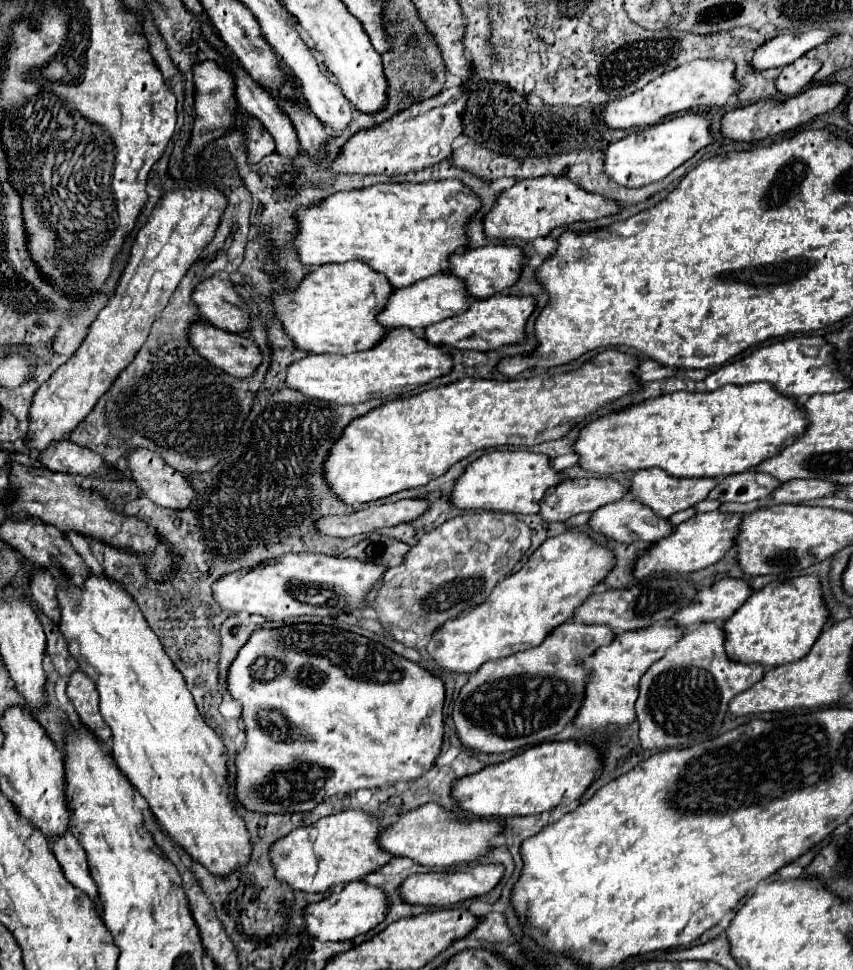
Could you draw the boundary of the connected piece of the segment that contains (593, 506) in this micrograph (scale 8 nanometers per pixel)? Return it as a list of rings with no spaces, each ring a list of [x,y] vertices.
[[[611,478],[567,480],[553,488],[557,504],[549,506],[541,502],[541,516],[545,522],[565,522],[581,512],[595,512],[597,508],[617,502],[629,494],[629,488]]]

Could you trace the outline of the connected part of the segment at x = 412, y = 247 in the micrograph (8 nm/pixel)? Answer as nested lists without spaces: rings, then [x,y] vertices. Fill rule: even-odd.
[[[437,180],[437,182],[389,182],[375,184],[363,190],[337,192],[315,208],[299,208],[297,222],[299,234],[295,244],[299,248],[299,258],[305,266],[339,264],[349,260],[359,260],[369,264],[373,270],[387,276],[393,288],[411,286],[423,278],[435,276],[449,270],[449,258],[465,250],[469,238],[465,234],[465,224],[479,212],[481,200],[477,194],[465,186],[461,180]]]

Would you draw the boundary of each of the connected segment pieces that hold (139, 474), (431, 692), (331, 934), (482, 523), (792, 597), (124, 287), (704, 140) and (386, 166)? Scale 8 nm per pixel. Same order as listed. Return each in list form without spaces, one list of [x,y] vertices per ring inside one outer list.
[[[133,450],[127,456],[129,462],[129,476],[131,480],[143,490],[149,500],[159,504],[161,508],[171,510],[185,510],[195,498],[195,488],[189,480],[167,466],[155,452]]]
[[[293,624],[281,628],[261,628],[251,634],[249,642],[239,650],[239,656],[229,668],[229,692],[235,700],[243,704],[243,722],[247,726],[247,746],[237,754],[237,796],[247,810],[255,812],[309,812],[323,798],[335,794],[351,794],[359,788],[381,788],[395,782],[409,782],[427,772],[443,744],[443,702],[445,702],[445,684],[441,678],[429,674],[419,664],[395,654],[387,646],[373,642],[365,636],[339,630],[335,626],[323,624]]]
[[[353,882],[353,884],[347,884],[341,892],[333,892],[325,900],[317,902],[313,910],[305,912],[305,920],[307,920],[309,932],[313,932],[317,940],[333,940],[333,942],[353,940],[361,934],[367,934],[377,924],[381,924],[389,912],[389,904],[391,902],[381,888],[369,886],[365,882]]]
[[[473,512],[455,516],[453,520],[445,522],[443,526],[427,532],[421,536],[417,546],[409,550],[405,556],[405,572],[397,574],[393,580],[381,584],[371,598],[369,606],[377,612],[379,622],[389,622],[393,626],[393,638],[409,648],[415,648],[417,642],[427,634],[433,632],[443,622],[457,618],[465,610],[471,610],[485,602],[491,590],[511,574],[513,566],[523,558],[523,554],[531,546],[531,528],[517,520],[513,514],[505,512]]]
[[[815,574],[797,576],[787,582],[773,582],[753,592],[747,602],[725,622],[725,648],[729,658],[745,664],[761,664],[765,670],[795,662],[811,650],[829,622],[829,608],[823,602],[821,582]]]
[[[193,184],[183,186],[177,190],[165,192],[159,202],[155,204],[153,212],[149,214],[147,222],[139,228],[135,242],[131,246],[131,258],[121,274],[121,280],[117,284],[115,294],[109,298],[105,308],[97,314],[95,322],[89,328],[87,338],[79,346],[79,350],[71,356],[67,364],[63,364],[33,396],[31,408],[29,408],[29,428],[25,434],[25,448],[43,452],[49,444],[67,440],[71,432],[77,428],[79,422],[87,418],[87,414],[95,408],[97,400],[113,386],[117,376],[133,362],[135,354],[143,346],[143,342],[149,336],[151,324],[161,314],[161,310],[167,306],[171,294],[175,292],[181,278],[187,274],[189,266],[199,258],[203,248],[213,240],[215,230],[219,226],[219,218],[227,206],[227,196],[221,188],[213,184]]]
[[[699,114],[677,116],[645,130],[633,132],[615,144],[609,144],[609,148],[605,150],[605,174],[627,188],[653,184],[669,176],[677,166],[685,164],[695,152],[709,146],[711,142],[711,122],[707,118]]]
[[[459,84],[439,96],[413,104],[395,114],[389,122],[355,134],[343,148],[331,170],[335,174],[407,174],[429,168],[451,156],[451,142],[463,132],[463,112],[469,100],[469,90]]]

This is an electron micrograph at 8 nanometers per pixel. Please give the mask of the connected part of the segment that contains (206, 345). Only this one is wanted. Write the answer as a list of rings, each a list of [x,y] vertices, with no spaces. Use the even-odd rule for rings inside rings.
[[[207,322],[191,326],[189,342],[205,360],[235,378],[253,376],[263,362],[261,350],[251,338],[213,328]]]

